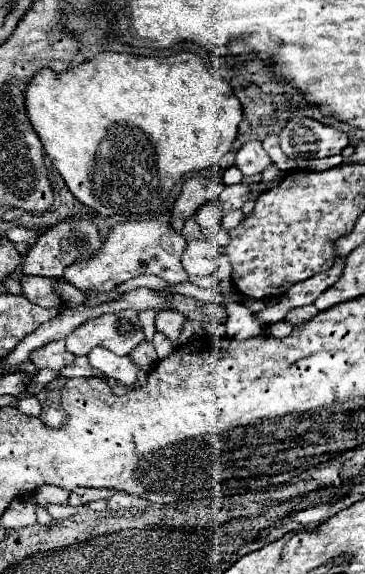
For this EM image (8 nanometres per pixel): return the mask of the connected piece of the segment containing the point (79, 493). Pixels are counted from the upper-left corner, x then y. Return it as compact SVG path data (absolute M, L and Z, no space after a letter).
M77 487L71 497L69 497L69 505L73 507L79 507L79 505L85 505L89 501L97 501L97 499L109 499L113 493L117 491L111 491L111 489L85 489L85 487Z

